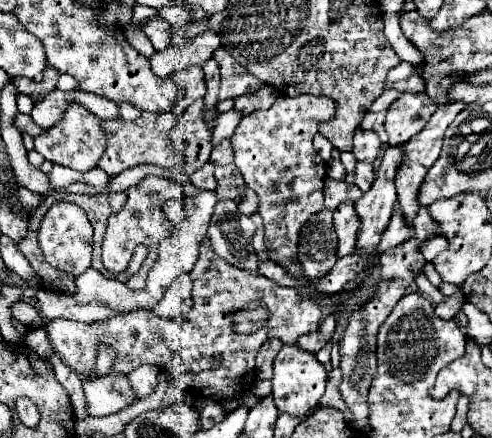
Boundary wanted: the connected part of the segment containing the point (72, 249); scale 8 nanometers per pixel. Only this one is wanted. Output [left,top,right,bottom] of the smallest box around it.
[39,202,93,276]

